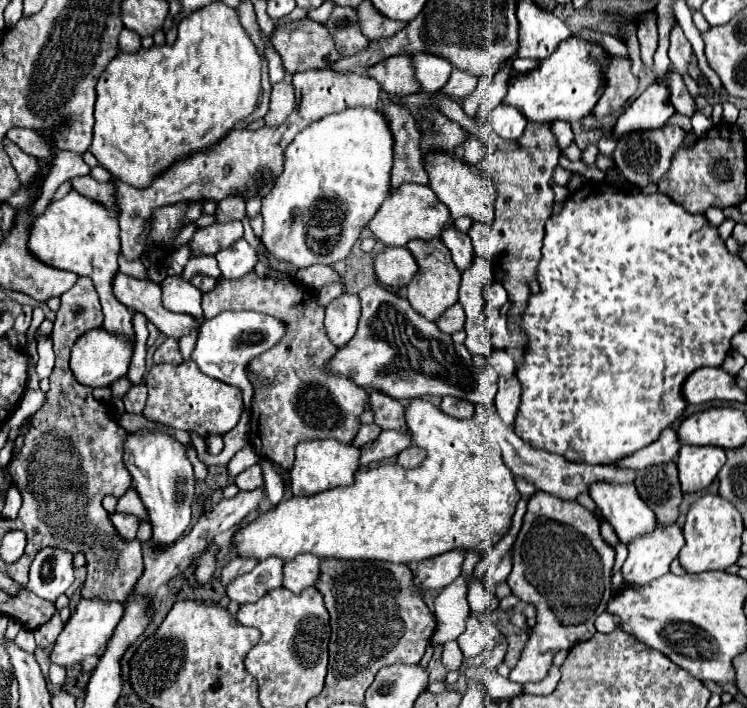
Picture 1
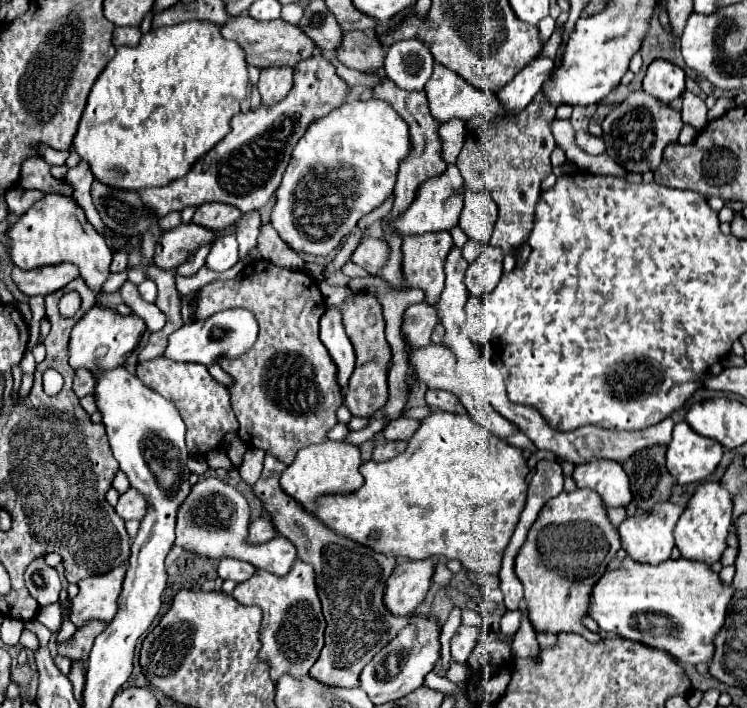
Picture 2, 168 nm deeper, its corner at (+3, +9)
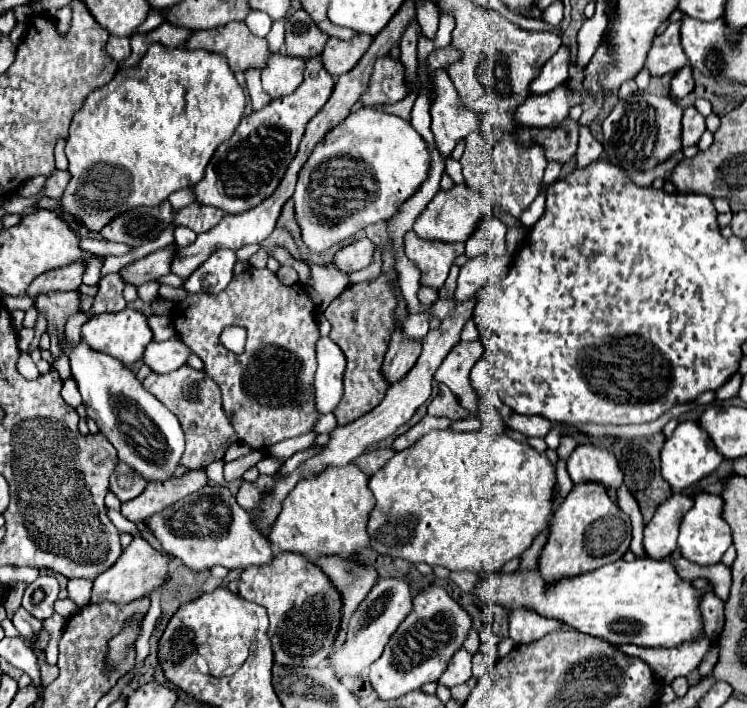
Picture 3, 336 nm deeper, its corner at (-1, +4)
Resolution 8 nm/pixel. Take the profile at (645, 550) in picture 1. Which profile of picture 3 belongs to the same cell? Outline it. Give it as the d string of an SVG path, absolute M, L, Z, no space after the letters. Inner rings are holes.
M672 494L658 506L654 518L644 528L644 552L646 558L664 560L676 550L678 526L682 516L692 508L694 500L684 494Z

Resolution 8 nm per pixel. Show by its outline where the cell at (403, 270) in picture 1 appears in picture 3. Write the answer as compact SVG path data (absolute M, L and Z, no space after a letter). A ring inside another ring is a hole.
M362 238L342 250L336 252L334 256L334 264L338 270L350 274L350 272L356 272L356 270L362 270L366 266L372 264L374 260L374 242L368 240L368 238Z

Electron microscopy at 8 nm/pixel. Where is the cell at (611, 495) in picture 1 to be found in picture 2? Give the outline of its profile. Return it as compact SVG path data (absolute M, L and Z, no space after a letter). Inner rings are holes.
M592 459L588 463L576 465L572 479L576 487L594 489L606 507L626 507L632 503L628 475L622 465L612 459Z

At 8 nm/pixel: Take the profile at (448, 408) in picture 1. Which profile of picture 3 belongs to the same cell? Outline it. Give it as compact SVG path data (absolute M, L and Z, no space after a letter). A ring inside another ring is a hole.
M440 384L438 396L428 404L428 414L430 416L444 416L450 420L462 420L468 416L468 412L460 406L458 398L444 384Z

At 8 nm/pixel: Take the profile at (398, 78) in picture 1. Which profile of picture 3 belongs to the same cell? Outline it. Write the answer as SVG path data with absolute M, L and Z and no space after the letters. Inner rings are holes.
M356 34L352 40L336 40L330 38L326 42L326 48L322 52L322 60L326 70L336 78L340 74L350 72L360 58L364 56L364 52L370 48L372 44L372 36L366 34Z

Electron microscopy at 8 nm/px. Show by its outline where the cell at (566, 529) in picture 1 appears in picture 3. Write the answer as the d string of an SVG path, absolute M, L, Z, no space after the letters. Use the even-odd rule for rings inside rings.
M576 484L566 500L556 508L550 522L550 536L538 558L538 572L552 584L558 578L570 578L592 572L624 556L632 540L630 518L610 500L602 484Z

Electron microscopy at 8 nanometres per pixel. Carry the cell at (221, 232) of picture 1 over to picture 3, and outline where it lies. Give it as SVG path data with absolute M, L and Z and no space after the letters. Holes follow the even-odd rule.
M170 244L158 252L148 254L142 260L136 260L134 264L126 266L120 270L122 278L134 286L140 286L144 282L152 282L158 280L160 276L170 274L170 264L174 260L174 252L178 252L176 244Z

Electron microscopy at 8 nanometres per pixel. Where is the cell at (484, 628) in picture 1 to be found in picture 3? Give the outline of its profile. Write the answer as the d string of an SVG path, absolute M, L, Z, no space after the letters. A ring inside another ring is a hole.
M460 648L452 656L446 672L440 676L438 682L448 686L448 688L452 688L456 684L464 684L470 678L472 678L472 654L466 648Z

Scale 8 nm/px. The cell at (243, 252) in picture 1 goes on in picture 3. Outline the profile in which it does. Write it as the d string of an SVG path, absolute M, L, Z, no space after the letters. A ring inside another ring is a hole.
M228 248L218 250L198 268L198 272L194 272L194 276L190 276L184 282L184 288L188 292L218 294L220 290L224 290L230 284L234 264L236 264L234 250L228 250Z

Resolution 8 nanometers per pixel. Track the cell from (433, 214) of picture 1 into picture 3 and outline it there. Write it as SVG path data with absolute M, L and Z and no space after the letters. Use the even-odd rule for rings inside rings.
M456 184L450 190L438 190L438 194L428 202L422 214L414 222L414 232L426 240L444 240L444 242L464 242L474 228L482 222L484 216L492 212L490 204L478 196L478 192L470 190L464 184Z

